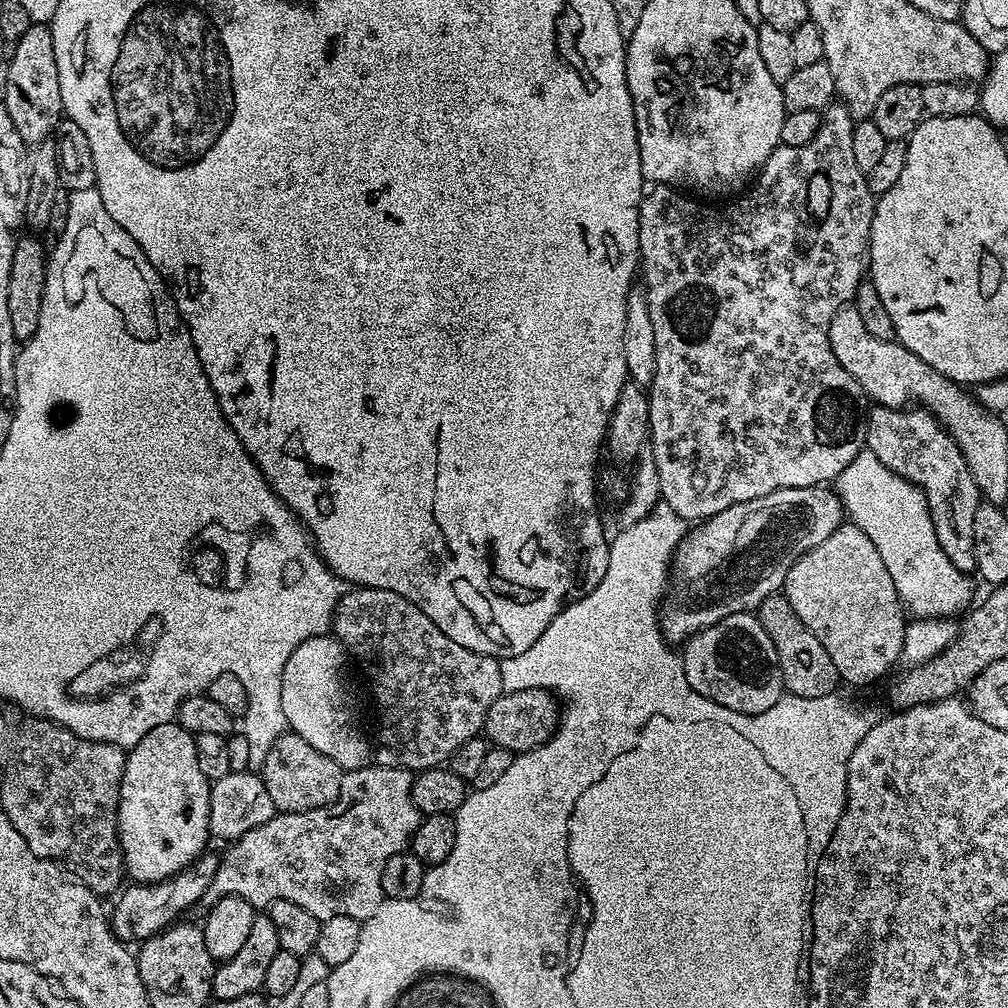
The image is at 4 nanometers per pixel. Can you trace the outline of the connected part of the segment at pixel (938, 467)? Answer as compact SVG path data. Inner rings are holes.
M872 406L868 409L864 442L867 451L874 453L882 466L894 470L894 474L906 478L924 493L938 543L946 558L962 573L975 573L974 513L982 497L974 482L974 474L970 474L970 466L966 466L966 458L962 458L948 430L927 408Z

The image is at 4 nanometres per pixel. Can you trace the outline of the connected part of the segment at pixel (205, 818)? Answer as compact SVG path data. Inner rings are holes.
M169 722L155 726L133 748L127 749L118 802L120 849L124 855L124 870L129 881L137 884L157 884L186 866L190 866L209 847L210 781L198 770L196 738L181 724Z

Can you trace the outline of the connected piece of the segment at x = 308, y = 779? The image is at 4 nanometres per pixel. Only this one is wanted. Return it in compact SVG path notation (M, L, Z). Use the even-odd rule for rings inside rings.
M291 730L283 732L270 746L262 765L266 791L274 801L277 812L305 812L324 808L338 798L344 772L326 754L318 754L306 738Z

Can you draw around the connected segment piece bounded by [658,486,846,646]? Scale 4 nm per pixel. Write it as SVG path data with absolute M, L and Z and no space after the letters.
M779 488L697 523L672 557L672 585L658 609L660 635L673 646L683 645L694 633L722 622L730 614L755 613L770 594L780 592L790 566L806 550L814 550L818 542L830 538L845 519L839 495L830 489Z

